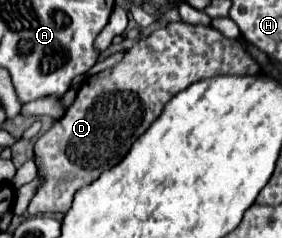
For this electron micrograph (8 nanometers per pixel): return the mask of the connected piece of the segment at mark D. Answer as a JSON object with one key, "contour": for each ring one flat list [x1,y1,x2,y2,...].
{"contour":[[176,22,152,32,144,40,138,40,126,52,120,64,86,78,76,94,74,104,66,110,66,114,58,122,54,122,54,126,48,132,44,132,38,138,34,154,36,154,36,162,44,170,46,182,30,200,28,214,30,216,56,214,56,212,64,214,72,204,74,192,94,182,104,170,116,166,128,154,132,142,138,136,142,136,148,130,148,126,160,116,160,112,170,102,170,98,186,90,190,84,206,78,214,78,214,76,258,76,258,74,262,74,262,68,256,64,256,60,250,58,250,54,242,48,242,44,238,40,224,38,212,26,190,26,190,24]]}

